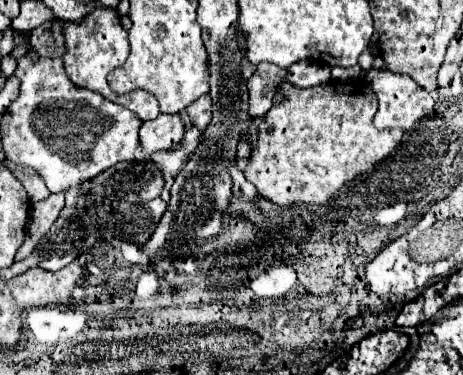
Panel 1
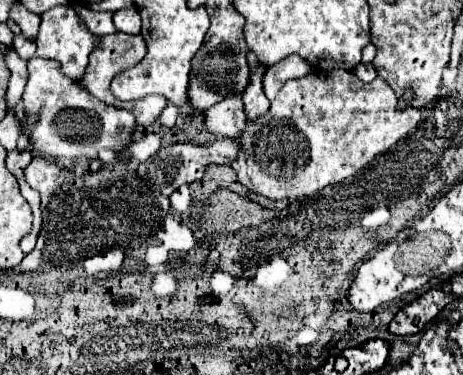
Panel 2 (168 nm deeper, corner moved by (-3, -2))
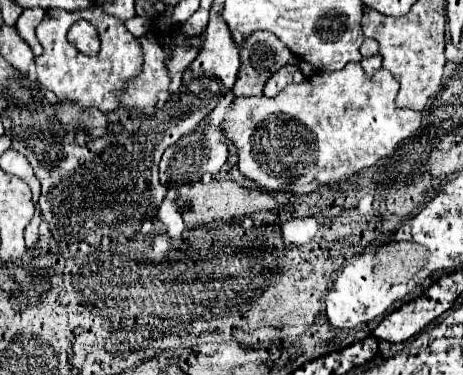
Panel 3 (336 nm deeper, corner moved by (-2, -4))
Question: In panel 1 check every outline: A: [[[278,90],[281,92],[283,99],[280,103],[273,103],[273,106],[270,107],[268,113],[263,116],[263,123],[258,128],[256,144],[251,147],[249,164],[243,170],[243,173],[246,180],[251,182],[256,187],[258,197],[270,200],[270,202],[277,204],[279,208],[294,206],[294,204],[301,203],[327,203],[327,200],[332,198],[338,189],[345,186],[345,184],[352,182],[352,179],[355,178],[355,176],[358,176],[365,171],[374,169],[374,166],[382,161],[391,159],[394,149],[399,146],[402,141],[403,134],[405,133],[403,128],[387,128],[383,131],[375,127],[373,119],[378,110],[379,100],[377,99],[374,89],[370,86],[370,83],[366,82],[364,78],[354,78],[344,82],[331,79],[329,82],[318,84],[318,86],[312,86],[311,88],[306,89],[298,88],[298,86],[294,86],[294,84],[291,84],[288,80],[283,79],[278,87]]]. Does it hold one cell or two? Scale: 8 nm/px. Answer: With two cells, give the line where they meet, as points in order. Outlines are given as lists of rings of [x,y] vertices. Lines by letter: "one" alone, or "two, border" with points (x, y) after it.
A: one

